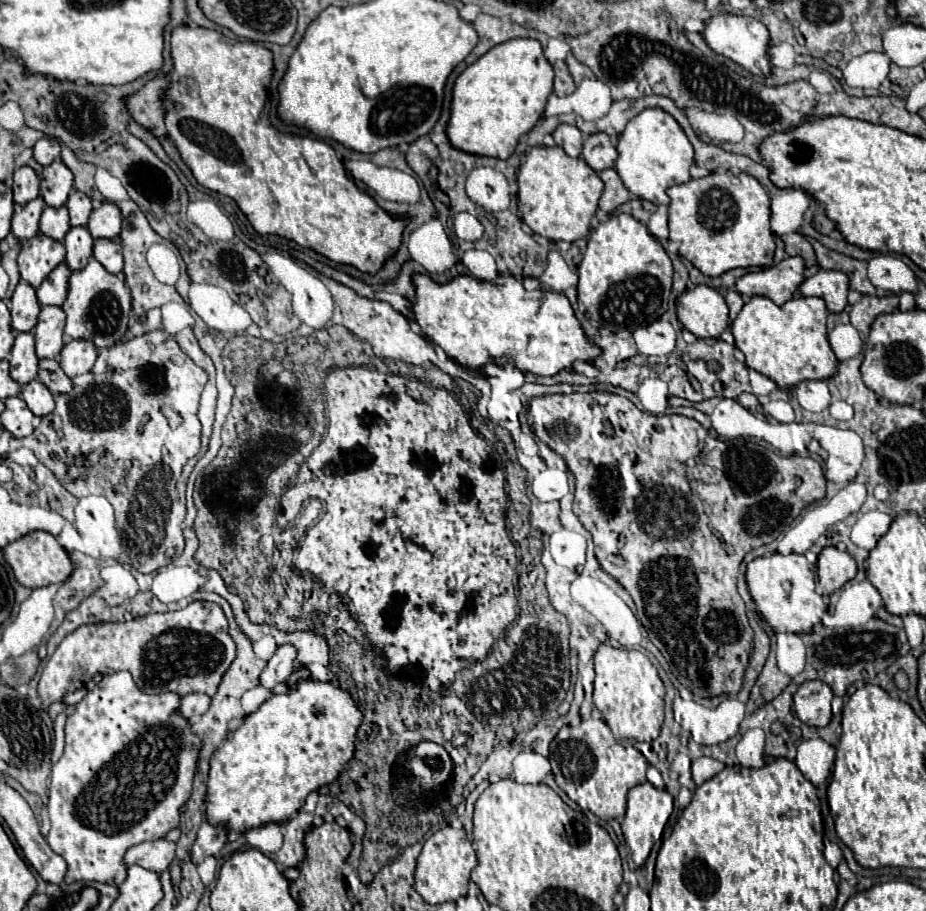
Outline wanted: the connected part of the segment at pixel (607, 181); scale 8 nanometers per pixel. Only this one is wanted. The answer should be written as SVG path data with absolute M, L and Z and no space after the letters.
M614 168L602 170L600 178L604 182L604 192L600 196L600 204L598 206L604 212L614 212L620 204L624 204L624 202L630 200L630 194L624 188L624 184L622 184L622 180L620 180L620 176L618 176L618 172Z

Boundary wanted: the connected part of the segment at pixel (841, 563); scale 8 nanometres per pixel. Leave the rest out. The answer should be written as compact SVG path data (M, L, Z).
M828 546L818 556L816 592L830 596L840 590L846 582L850 582L856 572L856 560L848 552L838 550L836 546Z

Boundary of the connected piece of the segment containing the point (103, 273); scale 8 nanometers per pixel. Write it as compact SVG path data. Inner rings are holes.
M92 258L86 268L82 268L80 272L72 272L68 298L62 308L66 312L66 338L84 338L92 340L96 348L108 348L122 340L128 330L132 296L124 280L120 280L116 274L110 274L96 258Z

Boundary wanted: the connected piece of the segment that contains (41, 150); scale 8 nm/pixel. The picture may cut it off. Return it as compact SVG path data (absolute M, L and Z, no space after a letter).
M42 138L34 144L34 158L42 164L48 166L54 158L60 156L60 142L54 138Z

